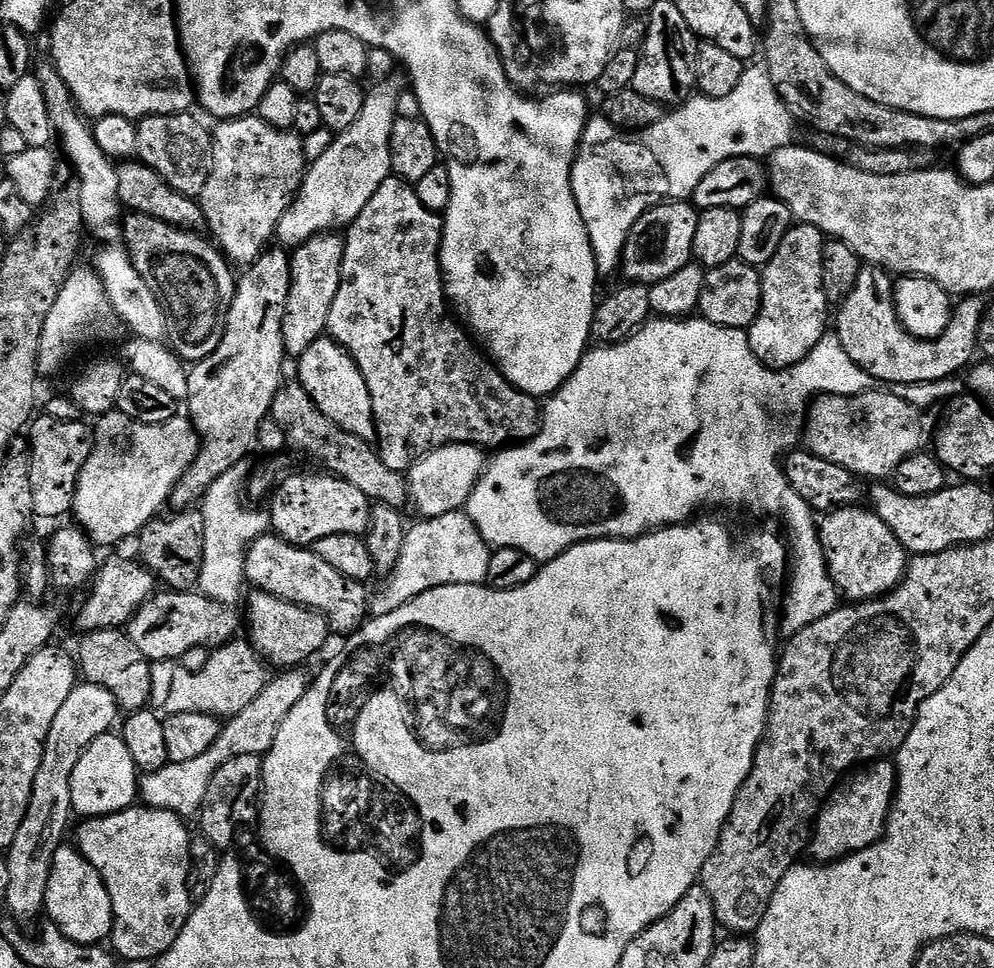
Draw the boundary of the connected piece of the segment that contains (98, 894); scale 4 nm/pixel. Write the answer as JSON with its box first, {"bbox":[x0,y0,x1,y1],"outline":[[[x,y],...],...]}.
{"bbox":[46,846,112,944],"outline":[[[61,846],[54,854],[54,866],[50,870],[50,886],[46,886],[46,916],[57,924],[70,938],[79,944],[104,944],[112,935],[112,903],[110,894],[94,866],[75,846]]]}

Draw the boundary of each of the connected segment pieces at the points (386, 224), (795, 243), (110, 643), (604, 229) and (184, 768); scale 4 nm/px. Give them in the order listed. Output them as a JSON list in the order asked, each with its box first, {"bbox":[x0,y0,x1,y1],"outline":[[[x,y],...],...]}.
[{"bbox":[326,178,542,473],"outline":[[[389,178],[386,182],[382,182],[382,186],[378,188],[378,194],[374,194],[374,198],[370,198],[366,210],[362,210],[362,214],[358,216],[354,223],[348,225],[344,236],[342,278],[338,286],[338,295],[334,297],[334,306],[330,306],[330,318],[328,319],[326,332],[351,354],[358,370],[362,370],[362,378],[366,378],[366,386],[370,390],[370,398],[374,406],[378,451],[382,462],[386,462],[386,466],[395,472],[407,473],[408,469],[420,457],[447,444],[474,444],[476,447],[485,450],[500,450],[505,446],[515,446],[523,441],[533,440],[540,433],[542,423],[541,401],[537,397],[515,388],[500,373],[500,369],[496,367],[495,363],[479,347],[476,349],[472,345],[473,337],[463,327],[460,329],[448,317],[450,304],[446,299],[444,273],[440,266],[440,242],[443,238],[444,230],[441,217],[426,206],[422,206],[415,187],[407,180],[399,178]]]},{"bbox":[748,223,830,368],"outline":[[[797,223],[782,238],[778,254],[762,268],[760,313],[751,328],[748,341],[756,357],[767,368],[789,368],[800,364],[829,331],[830,301],[822,282],[822,258],[826,237],[812,224]]]},{"bbox":[78,630,153,713],"outline":[[[120,630],[90,632],[81,640],[84,641],[80,644],[80,656],[78,652],[79,675],[89,684],[110,690],[125,713],[147,709],[152,699],[150,682],[153,661],[147,660],[142,650],[138,650],[138,646],[134,646],[128,635]]]},{"bbox":[572,62,798,277],"outline":[[[752,62],[745,67],[734,94],[726,94],[726,98],[721,100],[696,94],[673,112],[676,112],[673,116],[672,113],[665,115],[664,119],[639,134],[615,128],[603,114],[593,115],[584,130],[584,139],[572,164],[572,189],[582,222],[588,228],[588,237],[592,239],[596,271],[601,277],[619,269],[628,233],[642,214],[657,204],[687,201],[698,182],[702,182],[702,178],[706,178],[706,174],[710,174],[710,170],[722,162],[739,156],[771,156],[778,149],[793,143],[795,136],[792,135],[798,127],[791,110],[782,102],[778,90],[774,90],[774,78],[770,78],[768,65],[763,62]]]},{"bbox":[138,668,312,818],"outline":[[[304,668],[287,669],[277,673],[277,677],[276,675],[271,677],[267,686],[250,702],[250,705],[221,727],[214,745],[201,757],[187,762],[169,762],[160,771],[145,773],[138,782],[141,801],[147,807],[170,810],[182,818],[195,817],[200,811],[201,802],[205,800],[206,791],[210,788],[215,774],[226,762],[244,754],[259,757],[267,755],[286,714],[302,700],[306,690],[311,687],[312,676],[306,671],[308,670]]]}]

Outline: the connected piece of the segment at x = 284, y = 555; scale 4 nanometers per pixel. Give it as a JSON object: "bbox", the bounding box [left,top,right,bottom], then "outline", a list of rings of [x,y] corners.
{"bbox":[244,534,370,634],"outline":[[[275,534],[259,536],[248,547],[244,578],[257,592],[265,592],[300,608],[307,608],[309,612],[317,612],[333,633],[351,634],[370,616],[370,592],[364,589],[367,588],[365,581],[338,574],[338,570],[322,562],[311,547],[291,544]]]}

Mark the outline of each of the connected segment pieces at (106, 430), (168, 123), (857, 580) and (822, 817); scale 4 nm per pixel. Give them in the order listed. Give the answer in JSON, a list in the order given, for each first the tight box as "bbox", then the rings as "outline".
[{"bbox":[71,410,200,545],"outline":[[[119,410],[99,417],[94,424],[96,445],[82,466],[71,515],[93,545],[120,544],[139,537],[150,521],[161,515],[174,486],[200,449],[200,435],[187,415],[177,414],[165,424],[134,422]]]},{"bbox":[137,112,212,198],"outline":[[[188,112],[148,116],[137,123],[138,150],[141,164],[150,166],[174,190],[196,198],[206,186],[208,170],[212,166],[212,138],[209,129],[203,128]]]},{"bbox":[819,506,909,602],"outline":[[[853,506],[850,508],[838,508],[829,512],[819,521],[820,545],[824,551],[828,576],[834,582],[837,593],[845,596],[848,602],[863,602],[865,600],[877,600],[880,596],[886,596],[892,592],[904,579],[908,567],[909,557],[906,555],[902,542],[894,538],[894,530],[878,518],[878,514],[864,506]]]},{"bbox":[806,758,896,864],"outline":[[[885,758],[865,764],[859,770],[853,771],[825,800],[823,808],[820,809],[806,849],[807,855],[812,855],[813,857],[809,857],[816,864],[831,864],[833,860],[845,860],[855,852],[866,850],[884,835],[888,827],[888,811],[892,809],[894,797],[896,797],[896,766],[891,759]]]}]

